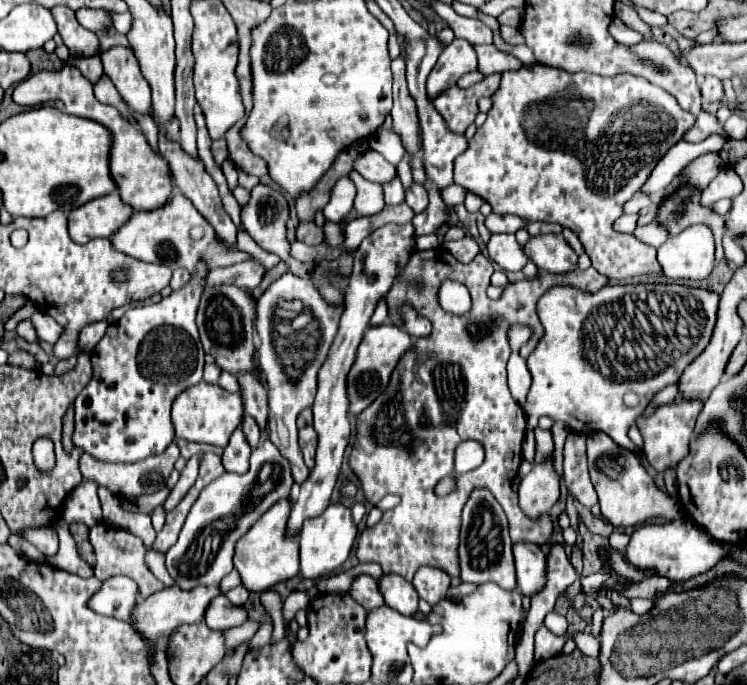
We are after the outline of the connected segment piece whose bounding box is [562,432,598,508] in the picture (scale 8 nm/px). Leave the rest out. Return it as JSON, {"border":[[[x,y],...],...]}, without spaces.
{"border":[[[570,432],[564,446],[564,468],[562,468],[562,480],[568,488],[568,492],[586,508],[592,508],[598,498],[594,492],[594,486],[588,476],[586,458],[584,458],[584,436],[578,432]]]}

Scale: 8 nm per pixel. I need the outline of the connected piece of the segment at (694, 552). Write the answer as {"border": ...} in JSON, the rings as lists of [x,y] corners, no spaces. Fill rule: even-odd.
{"border":[[[682,516],[668,524],[644,524],[636,528],[632,540],[626,548],[626,560],[642,570],[654,570],[656,576],[664,576],[668,580],[686,580],[696,574],[710,570],[722,556],[726,554],[727,546],[716,542],[708,536],[690,516]],[[676,534],[680,534],[676,538]]]}

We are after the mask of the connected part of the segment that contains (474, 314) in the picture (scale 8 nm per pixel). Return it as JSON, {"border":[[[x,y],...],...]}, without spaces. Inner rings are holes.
{"border":[[[444,248],[418,252],[426,252],[426,256],[414,254],[386,296],[388,315],[392,323],[402,319],[399,308],[408,303],[432,322],[434,330],[428,338],[416,340],[416,348],[402,358],[404,368],[398,364],[392,372],[384,394],[358,414],[358,440],[350,456],[350,468],[362,482],[366,502],[380,502],[386,494],[398,494],[402,498],[396,508],[384,512],[376,526],[360,534],[356,556],[360,562],[380,564],[384,574],[394,572],[406,580],[412,580],[420,566],[442,568],[450,576],[460,574],[458,532],[462,508],[474,488],[488,488],[500,502],[508,514],[512,542],[528,540],[536,546],[550,544],[554,530],[550,514],[542,514],[536,520],[528,518],[518,506],[518,492],[512,490],[512,480],[522,462],[520,444],[526,432],[526,414],[512,400],[506,384],[506,362],[512,352],[506,332],[514,322],[534,328],[534,336],[520,350],[522,358],[528,358],[542,338],[536,302],[548,288],[572,284],[596,292],[608,284],[608,278],[590,266],[584,272],[576,268],[568,274],[544,274],[540,278],[514,282],[500,300],[490,300],[486,288],[494,268],[486,256],[478,254],[470,264],[462,264]],[[442,280],[456,280],[468,286],[474,302],[468,314],[456,316],[442,310],[438,304]],[[410,282],[420,285],[410,288]],[[464,440],[480,442],[486,458],[480,468],[458,476],[456,492],[438,498],[434,486],[440,478],[454,472],[454,452]]]}

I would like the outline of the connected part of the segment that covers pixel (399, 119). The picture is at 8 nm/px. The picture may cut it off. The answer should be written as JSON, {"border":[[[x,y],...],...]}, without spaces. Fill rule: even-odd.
{"border":[[[394,58],[392,60],[392,74],[394,74],[394,106],[392,106],[392,128],[394,132],[400,134],[404,148],[410,154],[416,154],[420,150],[420,124],[418,124],[418,112],[416,112],[416,102],[408,92],[406,86],[406,70],[404,70],[404,60]]]}

